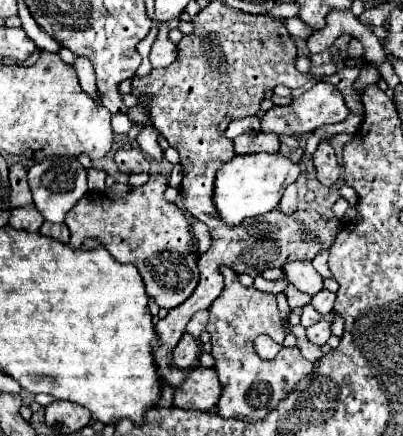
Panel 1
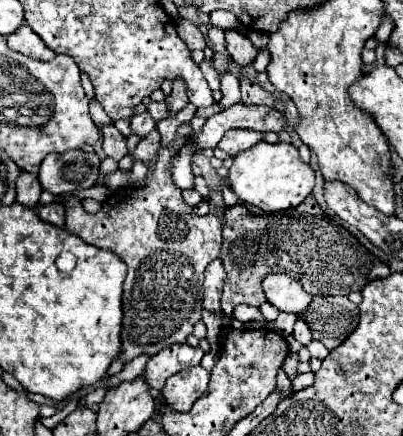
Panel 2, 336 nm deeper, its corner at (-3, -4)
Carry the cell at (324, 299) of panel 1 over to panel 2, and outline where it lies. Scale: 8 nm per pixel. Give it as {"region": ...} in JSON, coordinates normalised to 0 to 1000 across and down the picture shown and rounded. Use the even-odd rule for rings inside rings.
{"region":[[[737,732],[732,755],[727,755],[727,773],[732,773],[752,796],[762,796],[762,787],[772,787],[772,759],[767,759],[767,750],[762,750],[762,741],[757,741],[752,732]]]}

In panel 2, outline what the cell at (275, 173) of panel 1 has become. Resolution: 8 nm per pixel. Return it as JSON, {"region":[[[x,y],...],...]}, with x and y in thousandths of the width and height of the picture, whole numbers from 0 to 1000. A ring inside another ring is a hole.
{"region":[[[643,323],[633,337],[593,351],[568,388],[568,406],[578,443],[603,461],[623,466],[653,484],[702,484],[737,475],[757,461],[757,452],[777,438],[782,392],[772,378],[752,374],[737,337],[722,328],[658,328]]]}

